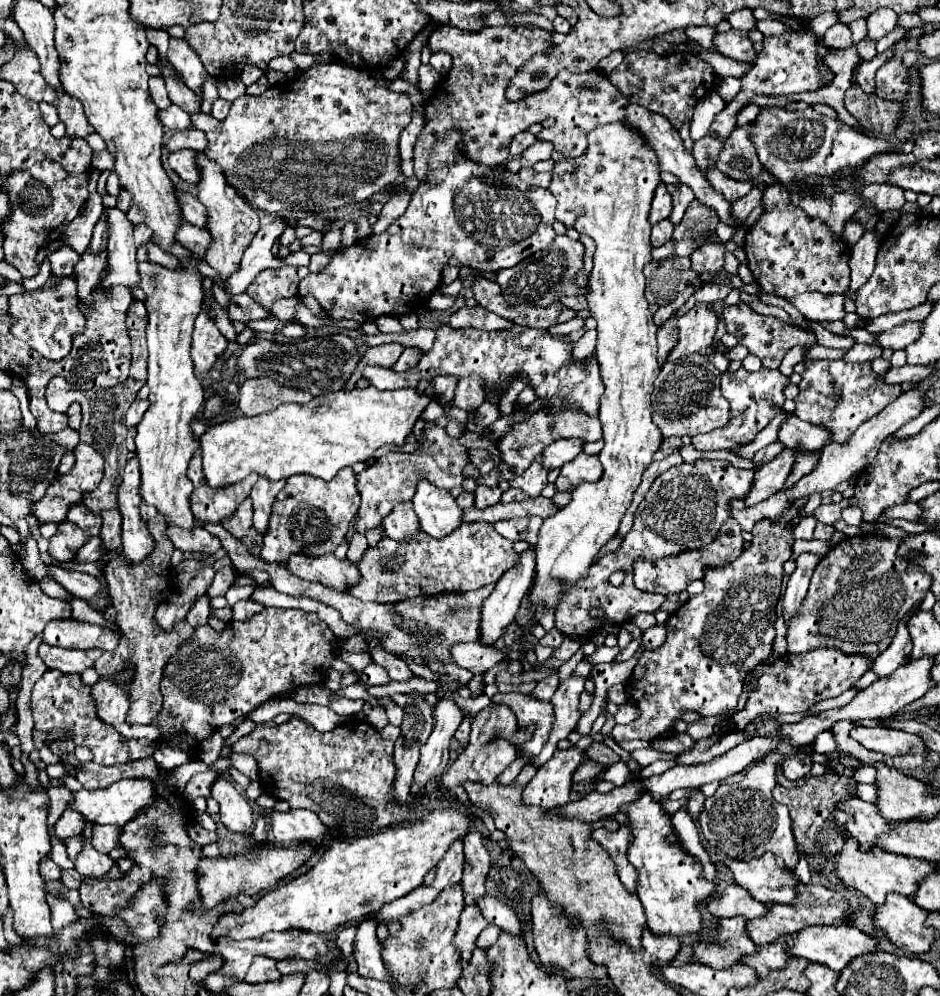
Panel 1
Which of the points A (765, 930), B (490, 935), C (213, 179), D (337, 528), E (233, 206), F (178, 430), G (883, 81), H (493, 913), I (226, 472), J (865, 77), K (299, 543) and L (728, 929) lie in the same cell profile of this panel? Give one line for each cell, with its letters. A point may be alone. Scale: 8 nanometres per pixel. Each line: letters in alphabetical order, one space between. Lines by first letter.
A
B
C E
D K
F
G
H
I
J
L

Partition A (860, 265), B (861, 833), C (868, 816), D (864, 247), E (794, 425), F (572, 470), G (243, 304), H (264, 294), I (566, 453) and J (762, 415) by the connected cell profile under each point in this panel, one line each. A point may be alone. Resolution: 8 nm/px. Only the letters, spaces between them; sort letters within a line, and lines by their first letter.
A D
B C
E
F
G
H
I
J

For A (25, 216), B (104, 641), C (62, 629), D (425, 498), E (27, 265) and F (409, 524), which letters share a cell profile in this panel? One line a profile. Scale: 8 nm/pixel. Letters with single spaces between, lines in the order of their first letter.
A E
B C
D
F

